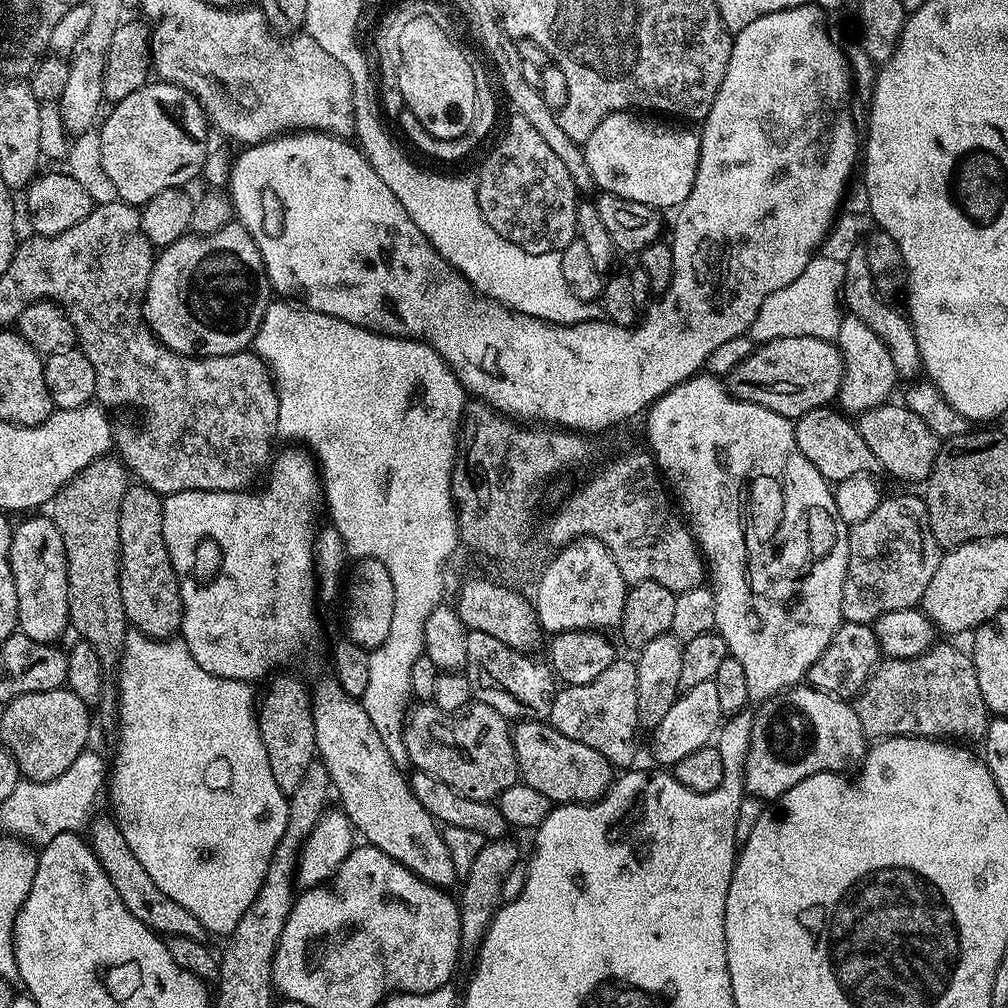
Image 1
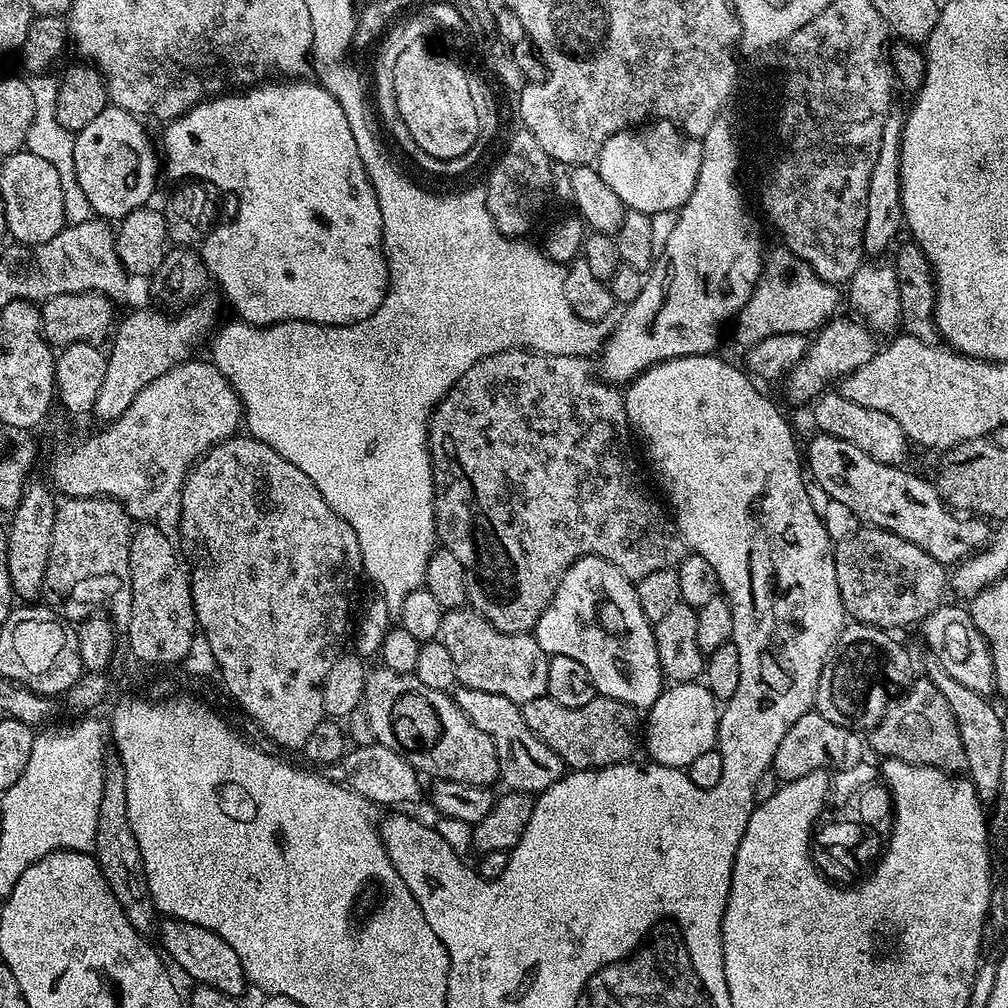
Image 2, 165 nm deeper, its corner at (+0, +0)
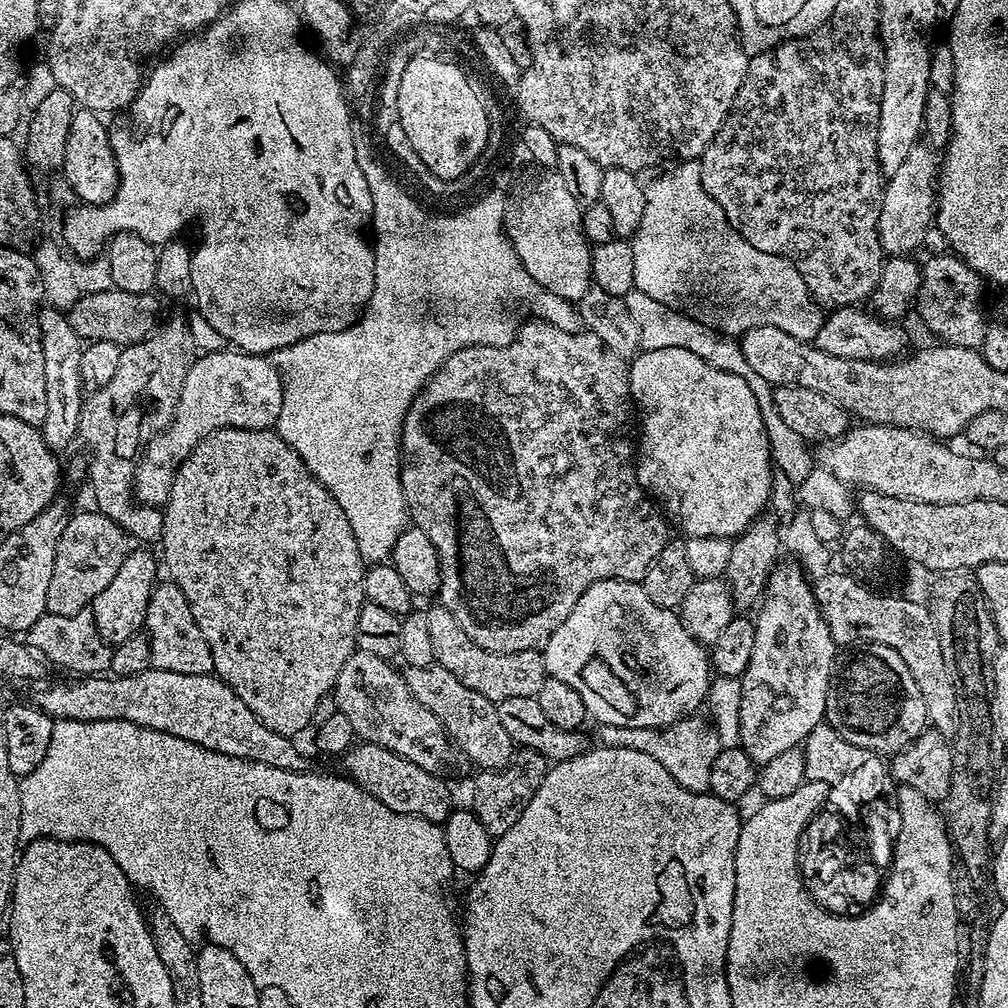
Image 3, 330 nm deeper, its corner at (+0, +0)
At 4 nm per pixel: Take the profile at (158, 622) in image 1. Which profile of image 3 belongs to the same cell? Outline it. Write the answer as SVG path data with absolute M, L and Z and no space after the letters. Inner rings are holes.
M160 582L152 589L143 631L150 646L151 667L178 674L215 673L214 654L210 654L210 646L206 646L206 638L202 638L202 630L198 630L198 622L194 622L194 614L190 614L190 606L176 584Z

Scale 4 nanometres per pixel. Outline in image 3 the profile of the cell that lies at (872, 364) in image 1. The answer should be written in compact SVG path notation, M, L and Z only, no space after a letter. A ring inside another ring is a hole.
M918 142L884 184L882 210L878 218L880 249L888 256L906 256L921 247L923 235L934 224L938 199L938 156L927 144Z

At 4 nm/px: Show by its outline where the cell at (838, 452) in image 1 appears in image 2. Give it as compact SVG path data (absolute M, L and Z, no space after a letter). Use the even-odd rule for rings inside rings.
M816 434L808 444L808 452L806 448L806 468L810 476L812 471L817 486L825 492L823 495L834 502L843 502L848 509L854 510L861 525L898 534L898 538L906 538L906 542L914 542L914 546L922 546L922 550L926 550L930 558L945 566L955 566L961 560L967 560L985 547L990 539L989 521L971 514L964 515L949 508L931 479L923 480L922 477L907 472L907 467L904 466L878 462L870 458L870 454L858 450L858 446L850 446L850 442L842 442L842 438Z

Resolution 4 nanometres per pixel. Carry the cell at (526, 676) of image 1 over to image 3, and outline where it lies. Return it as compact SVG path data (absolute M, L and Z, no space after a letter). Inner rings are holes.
M439 606L429 607L426 611L426 623L430 629L430 639L434 645L436 663L442 665L462 686L470 686L474 694L482 694L482 698L499 702L506 698L530 698L542 690L542 682L546 678L543 655L537 650L522 650L514 654L498 654L482 650L454 622L454 614Z

